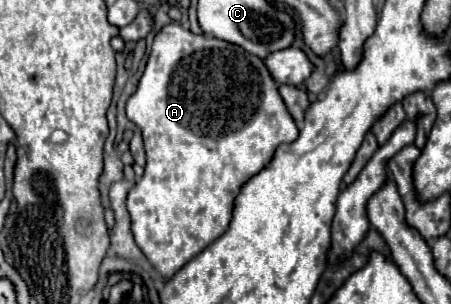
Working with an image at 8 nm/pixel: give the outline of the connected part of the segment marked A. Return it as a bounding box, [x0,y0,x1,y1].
[126,24,298,282]

